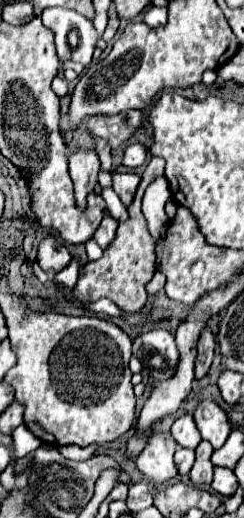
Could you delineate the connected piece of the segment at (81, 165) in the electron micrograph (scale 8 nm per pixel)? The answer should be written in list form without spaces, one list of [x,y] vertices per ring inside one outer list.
[[[76,151],[68,157],[68,165],[70,177],[74,181],[76,205],[84,209],[88,193],[92,193],[98,183],[98,172],[101,167],[99,157],[94,151]]]

